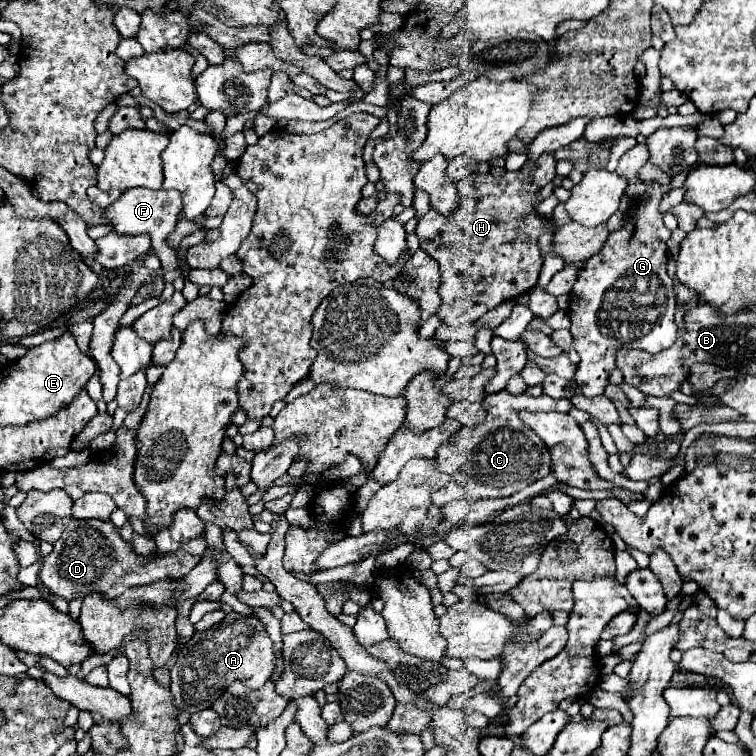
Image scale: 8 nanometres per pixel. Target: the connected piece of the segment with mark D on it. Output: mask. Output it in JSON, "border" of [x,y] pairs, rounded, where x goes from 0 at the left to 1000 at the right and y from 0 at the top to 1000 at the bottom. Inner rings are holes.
{"border":[[[95,687],[77,718],[71,718],[71,729],[56,739],[53,766],[69,787],[77,787],[87,795],[95,795],[101,790],[111,792],[116,784],[130,784],[135,792],[151,792],[151,787],[159,787],[161,782],[167,782],[167,776],[180,776],[183,771],[198,771],[204,766],[225,763],[238,766],[265,742],[267,737],[262,734],[235,729],[233,734],[225,734],[220,739],[196,739],[196,745],[190,747],[188,734],[180,734],[172,721],[156,708],[156,702],[151,705],[151,694],[146,689]]]}

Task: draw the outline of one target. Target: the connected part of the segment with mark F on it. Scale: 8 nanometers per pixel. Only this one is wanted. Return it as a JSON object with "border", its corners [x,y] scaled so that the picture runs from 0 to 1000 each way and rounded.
{"border":[[[183,247],[183,250],[164,253],[156,266],[151,266],[148,271],[143,271],[138,276],[138,287],[148,298],[148,306],[156,308],[156,311],[185,311],[185,308],[196,308],[201,313],[201,329],[204,329],[206,340],[212,343],[214,356],[217,358],[230,358],[230,356],[238,356],[241,351],[238,351],[235,335],[220,324],[220,308],[230,306],[238,274],[241,271],[238,271],[235,253],[220,253],[220,250],[201,253],[201,250]]]}

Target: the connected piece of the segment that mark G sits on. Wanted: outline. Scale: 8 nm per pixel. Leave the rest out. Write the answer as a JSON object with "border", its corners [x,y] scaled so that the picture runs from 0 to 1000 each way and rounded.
{"border":[[[843,189],[820,208],[815,226],[831,239],[828,255],[836,263],[836,276],[828,282],[823,303],[812,306],[796,332],[780,340],[775,353],[765,358],[765,372],[757,382],[751,409],[757,425],[754,440],[759,446],[759,462],[770,475],[762,488],[762,507],[775,525],[799,520],[812,488],[812,464],[817,459],[844,459],[868,467],[886,459],[894,448],[894,390],[889,369],[881,361],[881,319],[886,303],[881,303],[876,282],[870,282],[873,263],[886,253],[886,245],[854,245],[844,237],[844,224],[857,210],[858,200],[852,189]]]}

